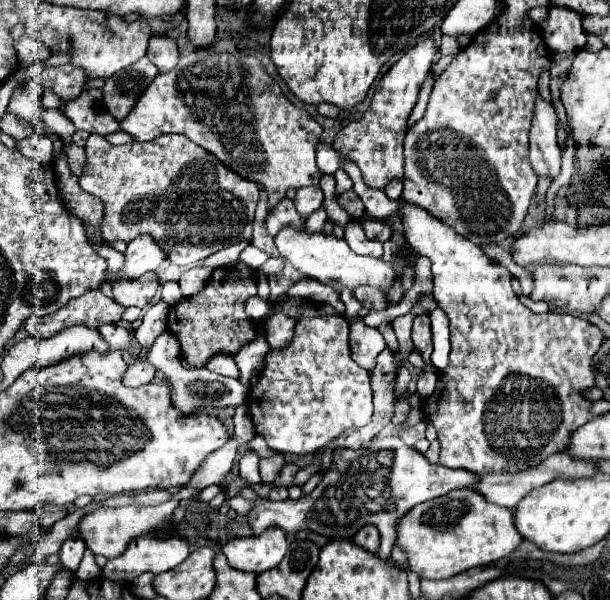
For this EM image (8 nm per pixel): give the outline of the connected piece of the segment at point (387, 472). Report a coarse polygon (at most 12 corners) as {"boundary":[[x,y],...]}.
{"boundary":[[398,436],[338,450],[300,500],[252,488],[254,534],[280,526],[352,540],[374,524],[390,556],[416,504],[478,474],[432,464]]}

